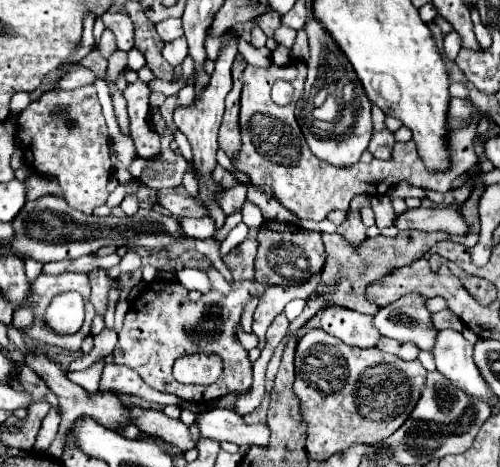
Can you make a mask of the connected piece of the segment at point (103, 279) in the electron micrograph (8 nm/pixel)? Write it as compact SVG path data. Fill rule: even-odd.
M92 269L88 273L90 287L92 287L92 297L90 301L94 305L97 315L104 316L108 309L108 291L114 283L114 279L106 273L106 269Z

